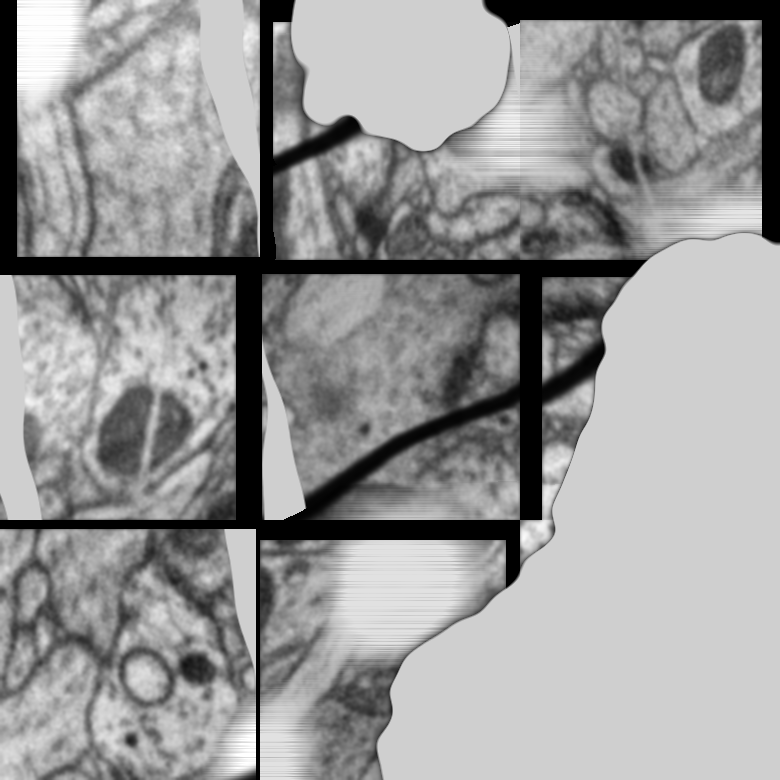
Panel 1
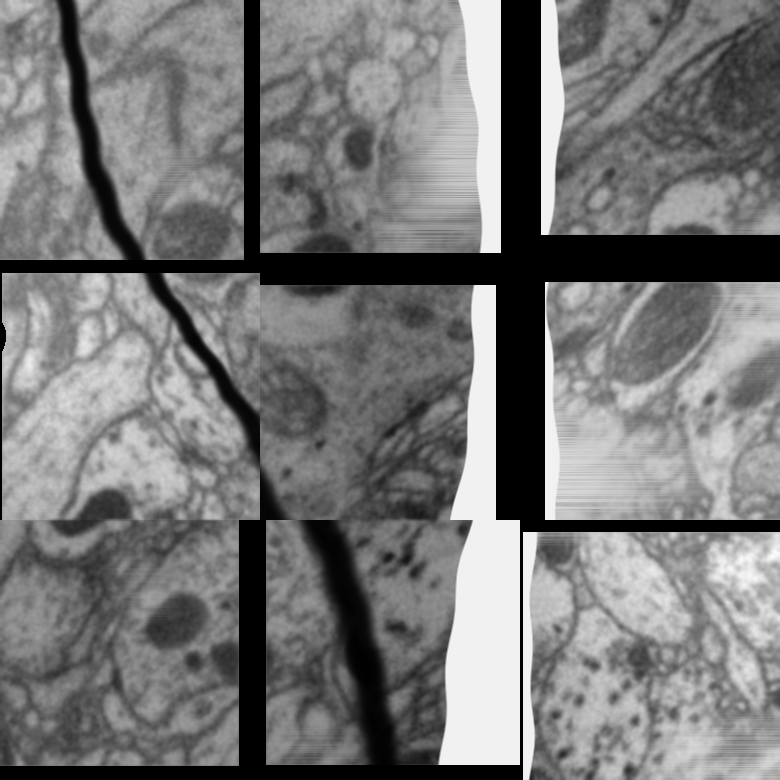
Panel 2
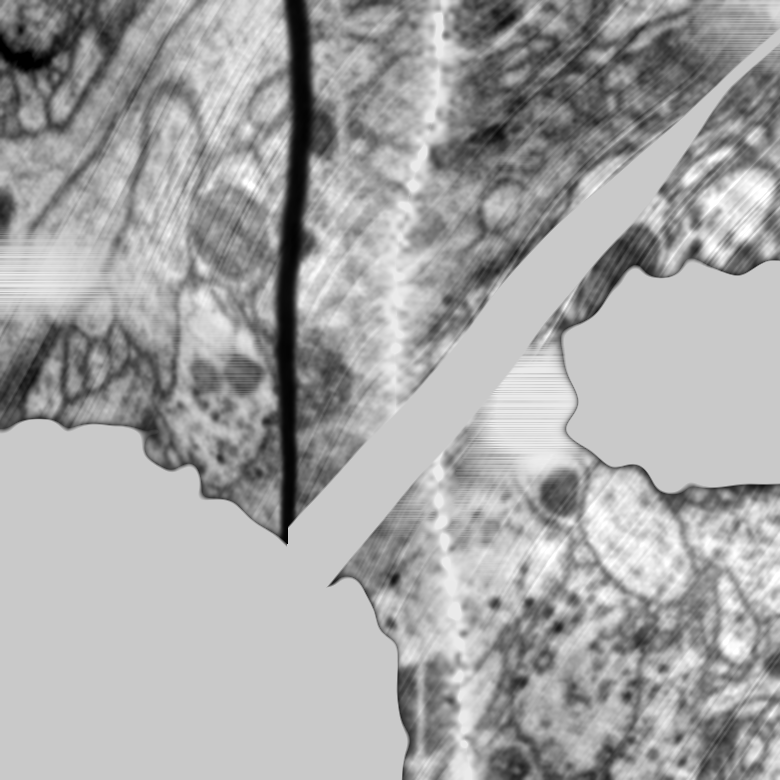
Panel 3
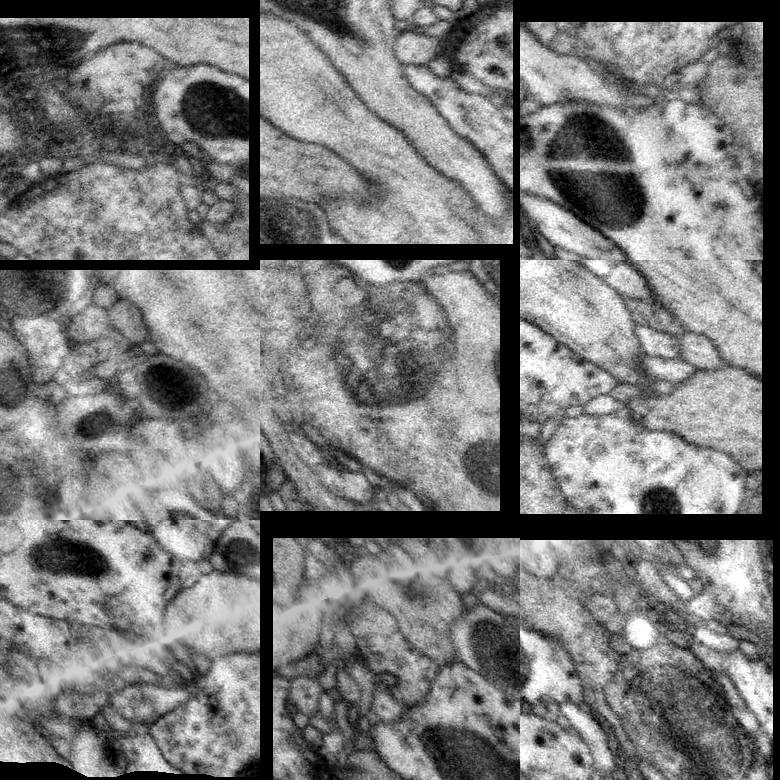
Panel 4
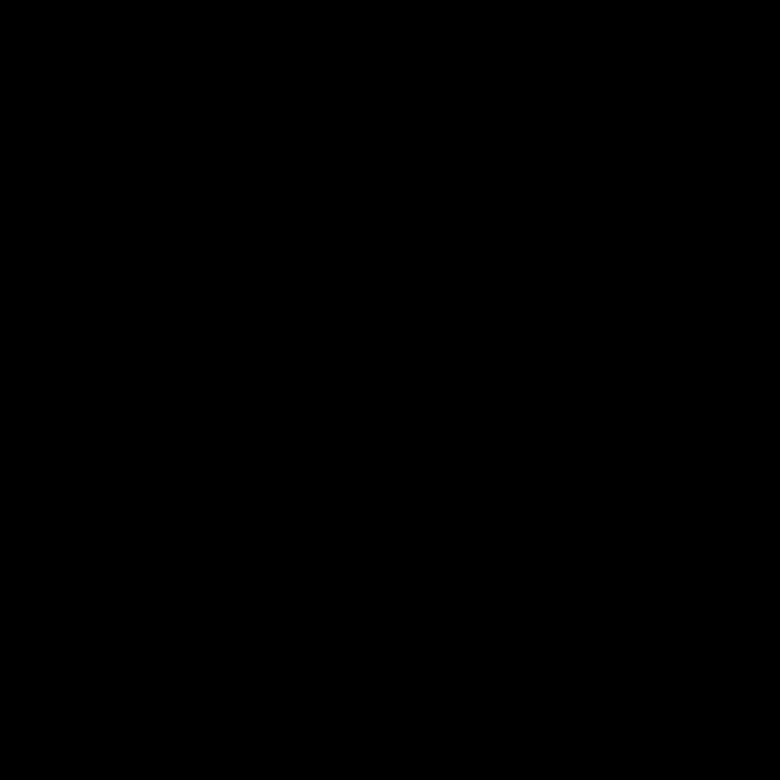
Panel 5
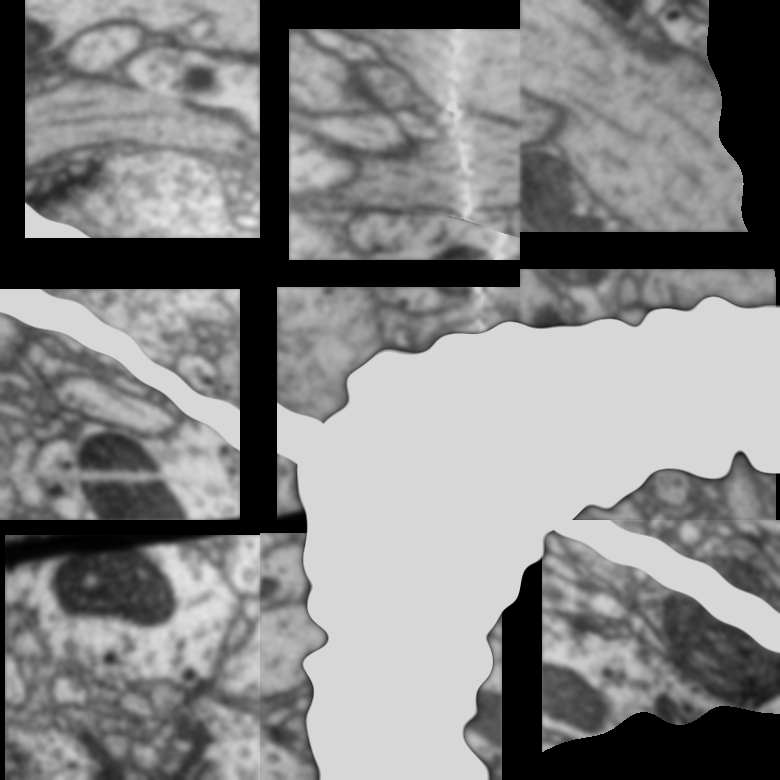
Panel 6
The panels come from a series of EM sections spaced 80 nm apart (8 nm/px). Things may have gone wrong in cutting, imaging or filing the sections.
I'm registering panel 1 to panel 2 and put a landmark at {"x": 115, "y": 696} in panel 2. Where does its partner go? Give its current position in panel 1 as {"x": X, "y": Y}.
{"x": 427, "y": 195}

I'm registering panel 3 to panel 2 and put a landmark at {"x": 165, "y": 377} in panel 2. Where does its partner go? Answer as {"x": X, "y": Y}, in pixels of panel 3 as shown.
{"x": 172, "y": 395}

